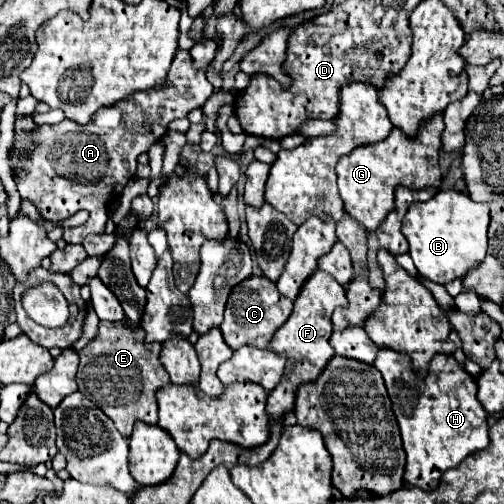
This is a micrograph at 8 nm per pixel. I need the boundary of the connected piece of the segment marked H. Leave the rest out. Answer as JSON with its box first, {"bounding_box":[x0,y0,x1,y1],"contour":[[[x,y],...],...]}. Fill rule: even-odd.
{"bounding_box":[373,350,489,490],"contour":[[[379,350],[377,360],[373,364],[387,386],[389,398],[393,402],[393,412],[401,428],[403,448],[407,452],[407,466],[405,466],[405,484],[415,486],[421,490],[435,490],[439,486],[439,480],[445,470],[455,468],[463,458],[467,458],[473,452],[479,452],[489,446],[489,426],[487,426],[487,414],[481,402],[477,402],[477,384],[471,374],[467,374],[453,356],[435,356],[431,360],[429,374],[421,380],[417,374],[413,374],[413,366],[405,358],[405,354],[397,354],[395,350]]]}

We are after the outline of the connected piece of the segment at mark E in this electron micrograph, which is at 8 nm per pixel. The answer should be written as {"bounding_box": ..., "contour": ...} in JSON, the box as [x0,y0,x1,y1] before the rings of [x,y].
{"bounding_box":[77,322,169,438],"contour":[[[99,322],[99,330],[97,336],[79,352],[79,370],[77,370],[77,384],[79,384],[79,392],[83,392],[91,402],[97,402],[97,406],[115,422],[117,430],[129,438],[133,432],[133,424],[135,422],[147,422],[147,424],[157,424],[157,398],[155,392],[169,386],[169,374],[165,372],[161,360],[159,360],[159,352],[161,352],[161,344],[149,344],[145,346],[143,342],[145,332],[129,322]]]}

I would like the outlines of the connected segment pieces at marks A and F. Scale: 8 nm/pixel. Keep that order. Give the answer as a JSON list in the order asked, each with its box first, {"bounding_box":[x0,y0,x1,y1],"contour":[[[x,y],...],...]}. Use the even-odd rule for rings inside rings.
[{"bounding_box":[13,50,213,234],"contour":[[[179,50],[173,58],[167,82],[163,86],[159,86],[157,90],[137,92],[137,94],[131,94],[125,100],[117,102],[117,106],[101,108],[97,114],[93,114],[93,120],[87,126],[75,124],[65,118],[63,122],[59,122],[55,126],[35,128],[31,132],[31,140],[35,142],[35,146],[27,152],[29,164],[17,162],[17,166],[13,166],[13,178],[17,182],[21,198],[33,202],[37,206],[39,214],[51,222],[63,220],[63,218],[75,214],[77,210],[85,208],[89,212],[89,220],[87,220],[87,224],[79,226],[79,234],[103,234],[105,226],[107,226],[107,218],[109,218],[107,202],[111,202],[113,198],[119,198],[125,184],[129,182],[129,178],[135,176],[137,156],[143,152],[149,152],[149,148],[165,136],[171,120],[187,118],[187,114],[195,108],[201,108],[211,94],[213,94],[213,86],[209,86],[209,80],[205,78],[205,70],[195,70],[193,62],[189,58],[189,52]],[[53,204],[67,204],[67,208],[59,210],[59,206],[53,206]]]},{"bounding_box":[267,270,347,422],"contour":[[[317,270],[317,274],[313,274],[313,278],[305,284],[305,290],[301,290],[301,298],[297,298],[289,322],[285,322],[285,326],[281,326],[281,330],[277,330],[277,334],[273,336],[271,350],[289,358],[285,378],[281,378],[277,388],[269,392],[267,398],[267,414],[275,422],[281,422],[283,416],[293,410],[299,386],[303,382],[313,382],[325,370],[327,362],[335,356],[329,338],[333,334],[331,314],[339,306],[347,306],[345,288],[337,286],[337,282],[333,282],[333,278],[329,278],[329,274],[325,274],[323,270]]]}]

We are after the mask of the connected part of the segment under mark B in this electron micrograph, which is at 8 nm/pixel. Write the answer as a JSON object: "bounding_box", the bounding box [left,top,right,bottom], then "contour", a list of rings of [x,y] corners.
{"bounding_box":[403,190,489,284],"contour":[[[439,190],[429,202],[415,202],[403,218],[403,234],[409,242],[409,256],[413,258],[419,276],[437,284],[447,284],[463,278],[469,270],[481,264],[487,254],[489,206],[473,202],[467,194],[457,190]]]}

